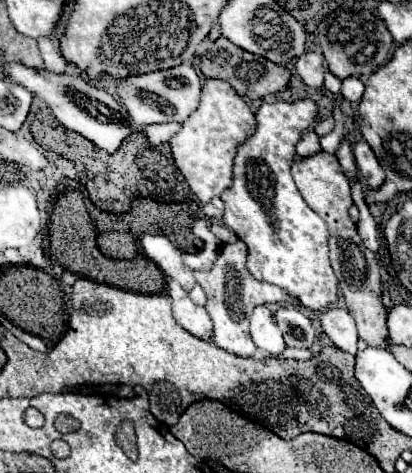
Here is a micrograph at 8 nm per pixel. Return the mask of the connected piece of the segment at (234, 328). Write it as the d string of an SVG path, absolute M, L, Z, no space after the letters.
M242 240L234 244L224 244L214 266L206 272L194 272L194 276L196 276L196 282L204 288L206 298L208 298L206 310L214 322L214 334L210 340L226 352L250 358L258 350L248 334L248 316L252 314L252 310L268 302L296 306L296 300L292 300L292 296L288 296L288 292L284 292L282 288L254 280L254 276L246 268L246 256L248 256L248 248Z

